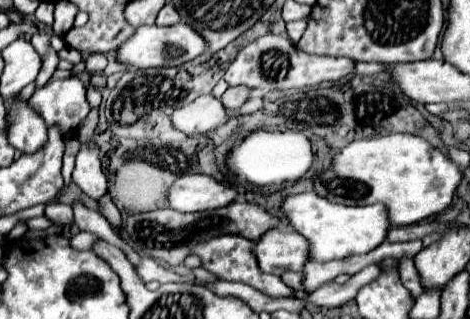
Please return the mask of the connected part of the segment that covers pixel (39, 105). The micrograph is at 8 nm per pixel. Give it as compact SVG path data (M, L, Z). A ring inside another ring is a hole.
M79 78L49 80L49 84L35 90L29 102L49 126L59 124L63 134L67 134L77 130L91 108L85 92L87 88Z

